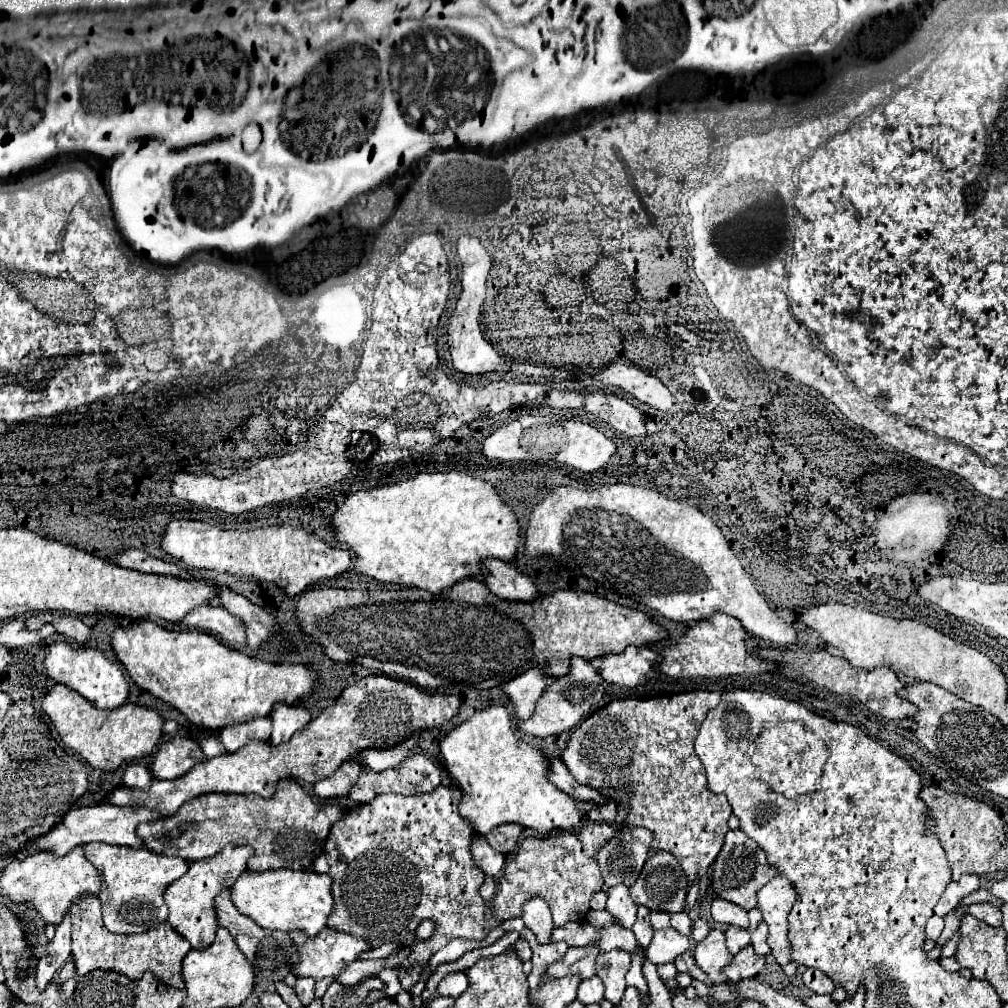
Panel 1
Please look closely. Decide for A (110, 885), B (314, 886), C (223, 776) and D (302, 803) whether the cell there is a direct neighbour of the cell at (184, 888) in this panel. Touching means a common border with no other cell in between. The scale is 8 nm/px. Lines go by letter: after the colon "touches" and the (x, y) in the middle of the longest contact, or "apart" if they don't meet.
A: touches (166, 887)
B: touches (237, 878)
C: apart
D: touches (224, 846)

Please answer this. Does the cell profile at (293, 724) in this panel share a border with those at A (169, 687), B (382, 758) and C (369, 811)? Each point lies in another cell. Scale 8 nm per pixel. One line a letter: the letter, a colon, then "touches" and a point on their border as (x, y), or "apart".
A: touches (281, 702)
B: apart
C: apart

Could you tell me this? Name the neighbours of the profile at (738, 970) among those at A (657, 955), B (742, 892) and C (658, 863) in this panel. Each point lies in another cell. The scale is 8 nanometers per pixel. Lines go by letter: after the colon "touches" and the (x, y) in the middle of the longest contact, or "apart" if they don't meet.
A: apart
B: apart
C: apart

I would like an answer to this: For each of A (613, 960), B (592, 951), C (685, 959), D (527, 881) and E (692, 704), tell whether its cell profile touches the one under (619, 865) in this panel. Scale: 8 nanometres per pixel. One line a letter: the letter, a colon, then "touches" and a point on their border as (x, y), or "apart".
A: apart
B: apart
C: apart
D: touches (599, 851)
E: touches (644, 828)

